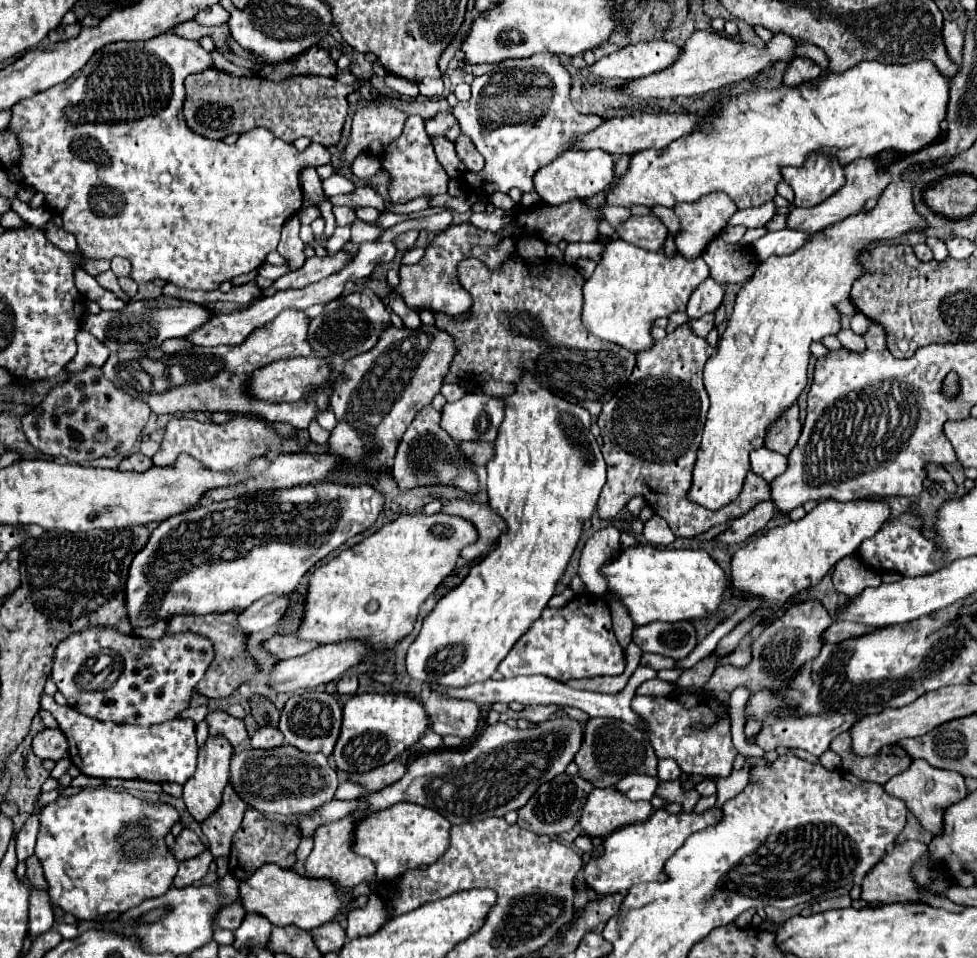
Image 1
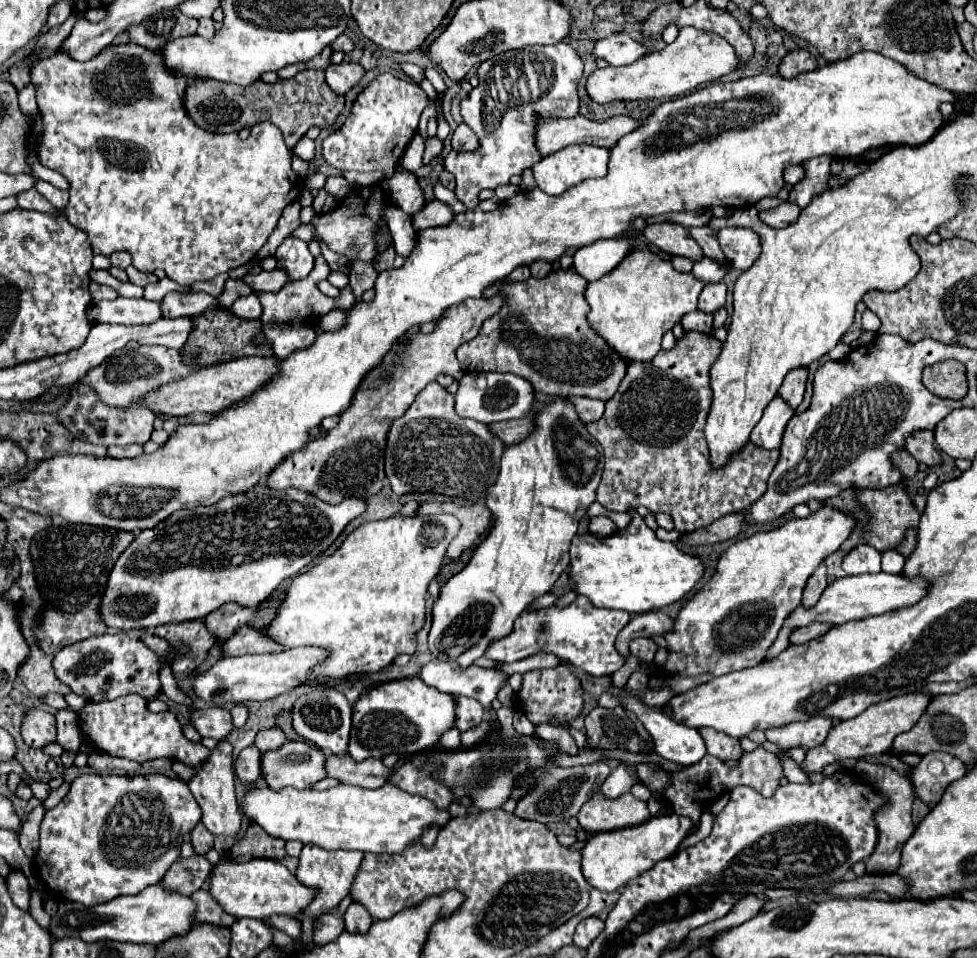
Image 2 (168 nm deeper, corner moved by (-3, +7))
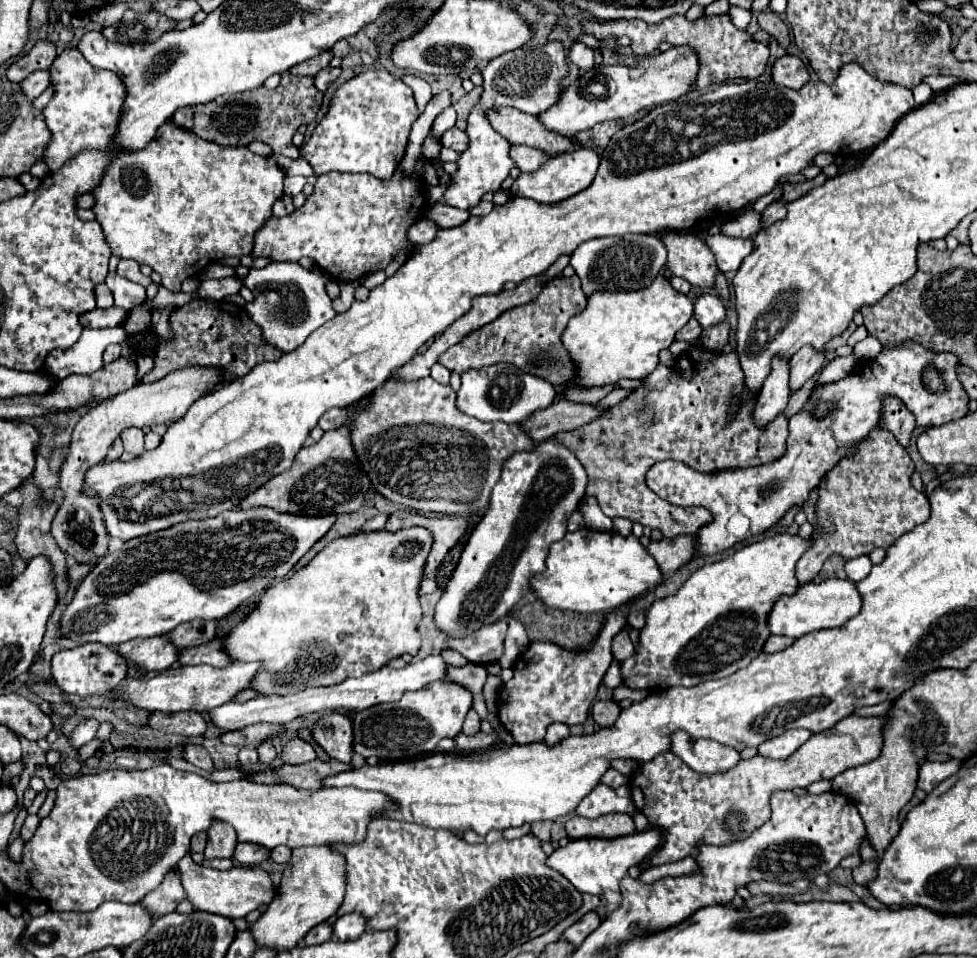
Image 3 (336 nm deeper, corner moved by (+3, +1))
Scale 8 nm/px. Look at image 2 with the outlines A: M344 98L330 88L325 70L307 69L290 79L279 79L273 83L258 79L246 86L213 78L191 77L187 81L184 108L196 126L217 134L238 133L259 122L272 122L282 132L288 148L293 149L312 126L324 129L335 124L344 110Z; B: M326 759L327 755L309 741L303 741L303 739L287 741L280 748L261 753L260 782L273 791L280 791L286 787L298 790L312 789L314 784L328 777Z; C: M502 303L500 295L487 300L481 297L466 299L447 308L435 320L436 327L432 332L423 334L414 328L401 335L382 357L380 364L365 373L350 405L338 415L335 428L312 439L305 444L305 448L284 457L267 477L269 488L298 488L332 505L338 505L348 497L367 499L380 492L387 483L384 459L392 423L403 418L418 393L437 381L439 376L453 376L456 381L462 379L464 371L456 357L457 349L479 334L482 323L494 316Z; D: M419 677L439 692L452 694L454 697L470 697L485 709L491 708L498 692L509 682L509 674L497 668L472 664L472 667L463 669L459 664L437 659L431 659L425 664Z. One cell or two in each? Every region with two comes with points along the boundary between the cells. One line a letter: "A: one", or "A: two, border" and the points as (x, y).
A: one
B: one
C: one
D: one

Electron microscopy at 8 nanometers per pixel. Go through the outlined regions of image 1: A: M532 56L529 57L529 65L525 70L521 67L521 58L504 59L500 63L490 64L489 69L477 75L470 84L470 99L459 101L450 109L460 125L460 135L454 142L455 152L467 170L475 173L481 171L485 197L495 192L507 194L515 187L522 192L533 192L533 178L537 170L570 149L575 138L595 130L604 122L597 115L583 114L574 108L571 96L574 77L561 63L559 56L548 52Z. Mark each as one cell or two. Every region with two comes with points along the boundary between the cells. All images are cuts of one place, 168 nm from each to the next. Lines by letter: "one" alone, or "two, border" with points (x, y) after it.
A: two, border (460, 134), (465, 134), (480, 154), (483, 159), (482, 170)

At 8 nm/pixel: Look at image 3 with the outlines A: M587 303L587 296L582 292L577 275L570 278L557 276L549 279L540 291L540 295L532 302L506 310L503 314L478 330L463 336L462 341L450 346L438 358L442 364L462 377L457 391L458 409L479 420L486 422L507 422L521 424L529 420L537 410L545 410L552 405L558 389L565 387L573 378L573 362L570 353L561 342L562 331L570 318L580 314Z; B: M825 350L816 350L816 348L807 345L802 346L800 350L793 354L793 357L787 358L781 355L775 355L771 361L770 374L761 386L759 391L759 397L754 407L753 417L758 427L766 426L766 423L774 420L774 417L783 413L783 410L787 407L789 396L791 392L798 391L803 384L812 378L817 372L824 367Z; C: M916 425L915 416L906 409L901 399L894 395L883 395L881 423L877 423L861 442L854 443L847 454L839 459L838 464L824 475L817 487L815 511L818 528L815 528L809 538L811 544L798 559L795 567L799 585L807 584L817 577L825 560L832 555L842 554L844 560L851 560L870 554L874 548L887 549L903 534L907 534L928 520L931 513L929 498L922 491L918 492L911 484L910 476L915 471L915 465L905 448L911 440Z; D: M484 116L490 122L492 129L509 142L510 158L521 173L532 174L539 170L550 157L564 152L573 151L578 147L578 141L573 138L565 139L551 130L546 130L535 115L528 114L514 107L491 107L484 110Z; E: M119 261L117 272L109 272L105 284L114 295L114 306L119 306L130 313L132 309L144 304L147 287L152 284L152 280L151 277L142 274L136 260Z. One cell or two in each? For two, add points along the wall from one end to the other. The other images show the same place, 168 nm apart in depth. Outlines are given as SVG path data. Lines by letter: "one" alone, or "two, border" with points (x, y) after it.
A: two, border (461, 375), (466, 369), (507, 361), (528, 373), (537, 374), (558, 388)
B: two, border (791, 358), (789, 360), (788, 381), (791, 391)
C: two, border (880, 424), (893, 435), (905, 446)
D: two, border (510, 145), (515, 142), (523, 142), (543, 149), (551, 156)
E: two, border (116, 272), (131, 280), (146, 287)

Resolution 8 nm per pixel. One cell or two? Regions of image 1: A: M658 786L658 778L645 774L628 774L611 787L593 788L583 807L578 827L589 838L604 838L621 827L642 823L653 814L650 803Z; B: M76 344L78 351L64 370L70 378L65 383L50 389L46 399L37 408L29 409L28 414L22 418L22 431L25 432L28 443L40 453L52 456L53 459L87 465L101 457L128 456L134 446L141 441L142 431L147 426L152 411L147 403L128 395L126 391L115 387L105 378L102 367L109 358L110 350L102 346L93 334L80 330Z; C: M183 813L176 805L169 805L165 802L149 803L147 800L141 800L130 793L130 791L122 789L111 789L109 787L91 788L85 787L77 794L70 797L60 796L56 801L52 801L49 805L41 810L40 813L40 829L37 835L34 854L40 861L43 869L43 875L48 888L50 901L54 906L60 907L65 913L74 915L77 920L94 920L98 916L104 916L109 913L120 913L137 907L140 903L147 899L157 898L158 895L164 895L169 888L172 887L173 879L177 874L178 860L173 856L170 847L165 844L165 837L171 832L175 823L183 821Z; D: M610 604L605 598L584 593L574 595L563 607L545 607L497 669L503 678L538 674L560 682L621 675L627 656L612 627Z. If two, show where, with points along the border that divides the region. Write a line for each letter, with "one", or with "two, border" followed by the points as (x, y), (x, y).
A: two, border (612, 787), (627, 798), (647, 800), (649, 802)
B: two, border (101, 368), (88, 365), (80, 372), (70, 376)
C: one
D: one

